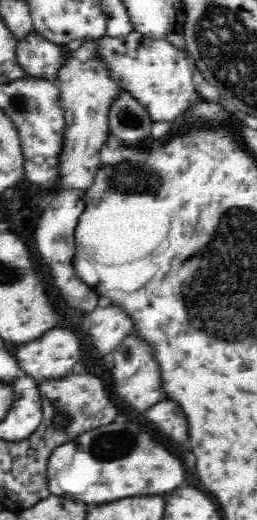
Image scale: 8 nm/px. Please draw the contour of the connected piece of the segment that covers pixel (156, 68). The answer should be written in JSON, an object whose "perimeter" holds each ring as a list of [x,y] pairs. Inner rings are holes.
{"perimeter":[[[134,30],[117,38],[104,35],[97,39],[97,46],[100,46],[99,52],[111,69],[111,75],[117,77],[127,87],[127,92],[147,108],[153,120],[175,120],[185,114],[193,100],[197,100],[197,86],[193,82],[189,58],[184,49],[177,48],[171,40],[148,37]]]}

